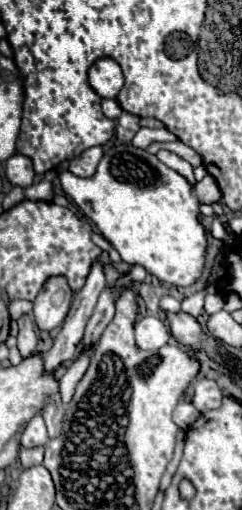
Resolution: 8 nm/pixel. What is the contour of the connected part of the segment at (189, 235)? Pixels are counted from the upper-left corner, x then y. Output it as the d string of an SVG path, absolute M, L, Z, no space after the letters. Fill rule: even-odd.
M115 144L103 154L91 178L79 178L71 172L61 172L59 178L65 194L91 218L123 262L141 264L147 272L173 286L191 286L201 276L207 238L197 214L201 202L221 200L213 176L207 174L193 188L183 176L159 162L157 156L133 144Z

